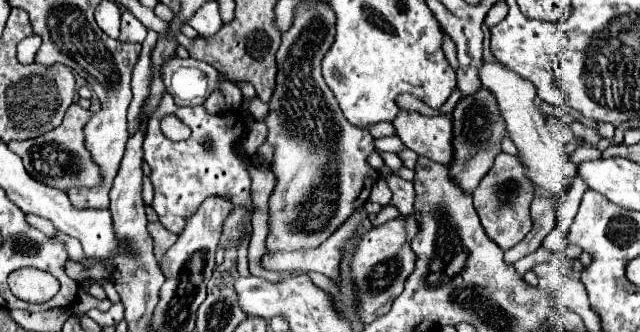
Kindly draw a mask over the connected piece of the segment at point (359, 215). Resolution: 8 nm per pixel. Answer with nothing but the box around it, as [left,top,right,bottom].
[262,208,366,280]

